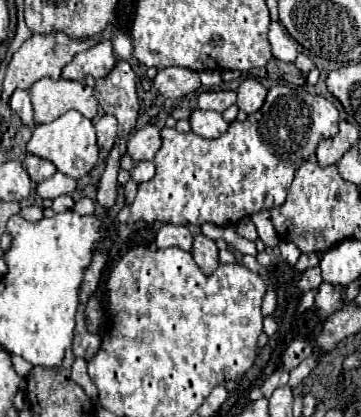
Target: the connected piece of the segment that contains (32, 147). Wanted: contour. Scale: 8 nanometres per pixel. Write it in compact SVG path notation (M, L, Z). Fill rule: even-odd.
M67 111L65 115L57 117L51 123L37 125L33 129L31 141L27 143L27 151L37 155L37 157L49 159L51 163L55 163L57 171L61 171L61 173L65 173L65 175L69 175L73 179L79 179L85 173L89 173L97 163L99 147L97 147L97 141L95 141L93 121L83 117L79 111Z

